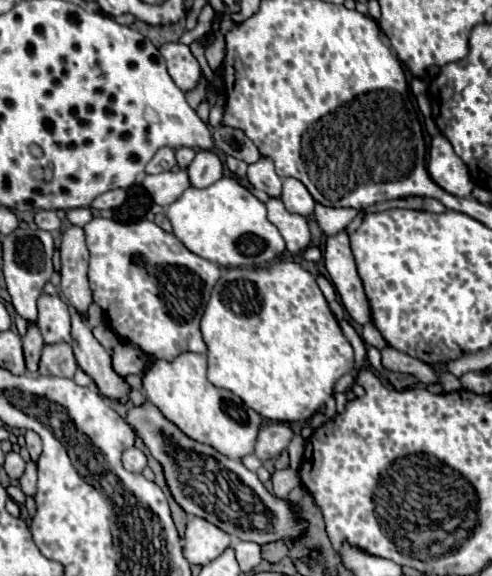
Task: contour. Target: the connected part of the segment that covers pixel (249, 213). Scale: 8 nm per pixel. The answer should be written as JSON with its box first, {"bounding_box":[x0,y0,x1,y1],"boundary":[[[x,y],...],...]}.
{"bounding_box":[166,177,286,267],"boundary":[[[222,177],[206,189],[188,187],[182,197],[166,209],[166,215],[174,227],[174,235],[192,253],[222,267],[264,265],[278,259],[286,249],[282,235],[266,219],[266,205],[230,177]]]}

